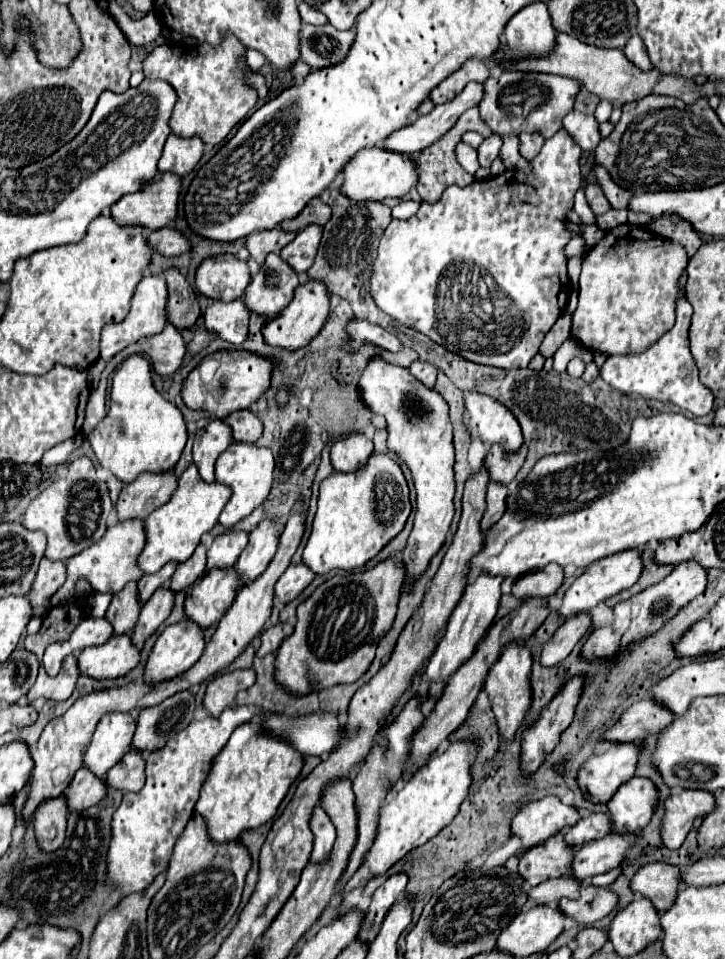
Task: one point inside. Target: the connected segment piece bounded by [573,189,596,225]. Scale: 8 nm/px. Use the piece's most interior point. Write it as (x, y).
(581, 206)

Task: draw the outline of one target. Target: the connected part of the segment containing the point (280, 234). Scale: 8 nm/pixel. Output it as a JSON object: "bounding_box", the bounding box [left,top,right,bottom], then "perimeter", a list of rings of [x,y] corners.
{"bounding_box":[248,228,296,264],"perimeter":[[[274,228],[274,230],[262,230],[258,234],[250,234],[248,236],[248,250],[250,250],[250,256],[258,262],[258,264],[264,264],[266,256],[270,252],[280,252],[288,242],[292,242],[292,238],[296,236],[296,232],[286,232],[282,228]]]}

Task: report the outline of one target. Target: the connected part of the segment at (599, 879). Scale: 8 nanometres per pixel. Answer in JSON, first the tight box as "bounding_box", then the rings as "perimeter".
{"bounding_box":[592,866,622,888],"perimeter":[[[616,866],[614,870],[610,870],[610,872],[606,872],[606,874],[594,876],[594,878],[592,878],[592,884],[594,884],[594,886],[604,886],[604,888],[608,888],[608,886],[618,878],[618,874],[622,874],[622,866]]]}

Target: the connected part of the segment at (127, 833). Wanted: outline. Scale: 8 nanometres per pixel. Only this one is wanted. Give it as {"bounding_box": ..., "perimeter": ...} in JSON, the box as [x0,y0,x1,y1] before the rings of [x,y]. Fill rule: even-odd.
{"bounding_box":[108,706,260,898],"perimeter":[[[228,706],[218,718],[192,720],[182,734],[176,734],[162,750],[154,750],[146,758],[146,784],[140,792],[124,794],[120,808],[112,818],[112,842],[108,848],[108,880],[116,884],[116,898],[144,890],[156,874],[160,874],[172,854],[176,838],[194,814],[202,780],[210,770],[210,762],[222,752],[236,726],[248,722],[260,708]]]}

